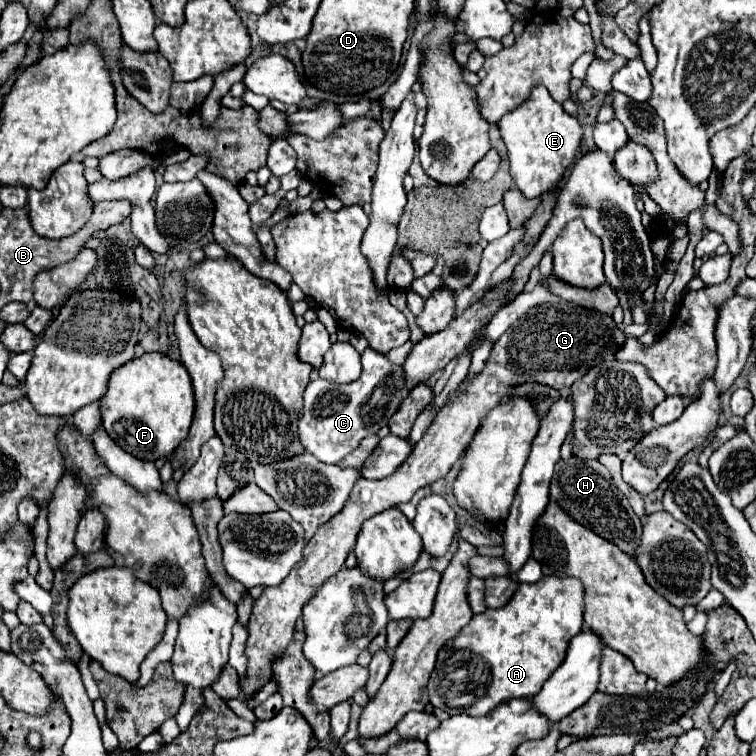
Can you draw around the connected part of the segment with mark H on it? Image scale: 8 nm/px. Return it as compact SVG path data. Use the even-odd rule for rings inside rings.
M575 456L561 458L555 466L555 474L551 480L551 500L565 508L579 524L613 542L629 556L635 556L643 532L641 520L635 516L627 498L613 484L609 470L599 460L581 460Z

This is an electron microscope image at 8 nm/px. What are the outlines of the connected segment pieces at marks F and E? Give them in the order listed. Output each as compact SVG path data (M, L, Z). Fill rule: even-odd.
M145 352L119 366L109 376L109 386L101 398L101 422L107 434L129 454L141 460L169 458L187 438L195 400L191 378L179 360L161 352Z
M535 86L529 98L521 106L505 114L497 126L507 146L513 182L527 198L537 198L543 192L551 190L577 160L577 150L583 136L581 124L575 116L567 114L559 102L551 98L545 86Z

